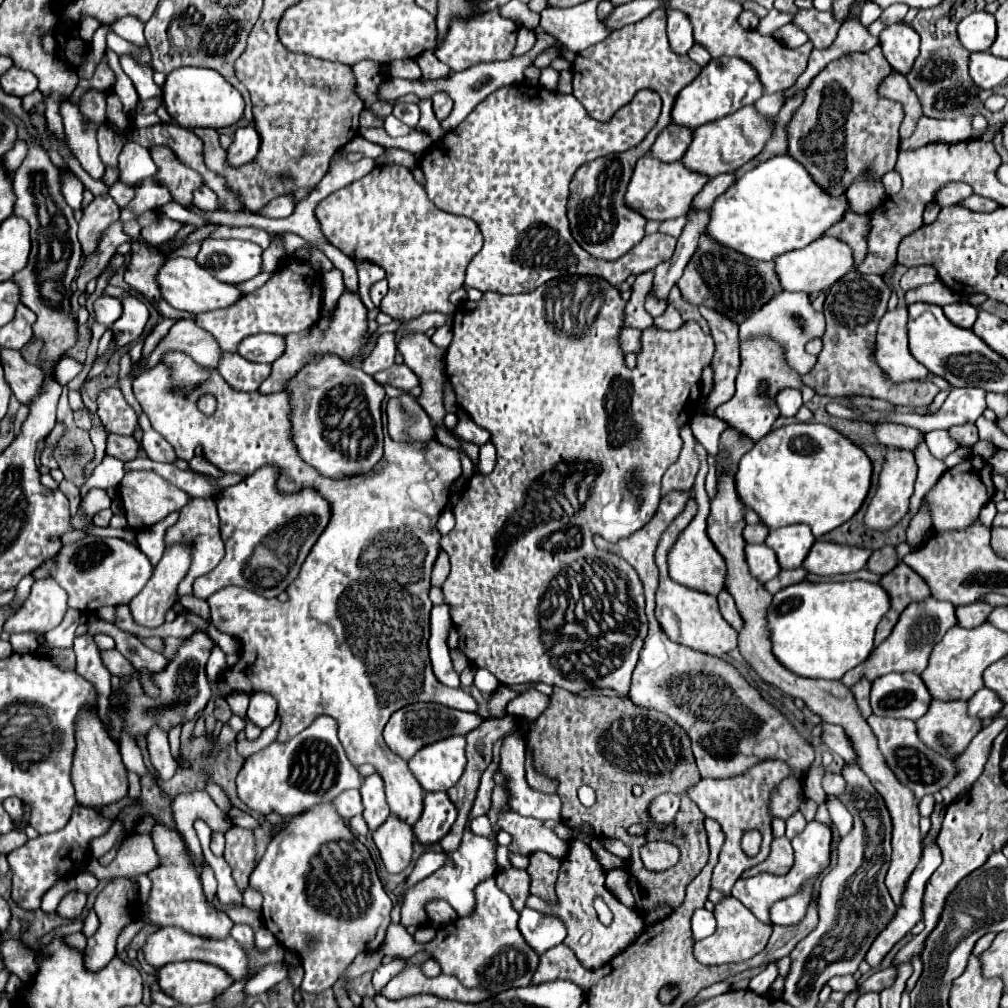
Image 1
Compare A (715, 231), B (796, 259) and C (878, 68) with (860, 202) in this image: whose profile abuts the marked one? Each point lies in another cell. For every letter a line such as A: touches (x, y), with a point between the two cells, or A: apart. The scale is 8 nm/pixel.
A: touches (846, 202)
B: apart
C: touches (851, 185)

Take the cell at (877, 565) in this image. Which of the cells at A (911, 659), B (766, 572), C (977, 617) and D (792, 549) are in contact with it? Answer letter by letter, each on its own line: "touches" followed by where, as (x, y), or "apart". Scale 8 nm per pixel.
A: apart
B: apart
C: apart
D: apart

